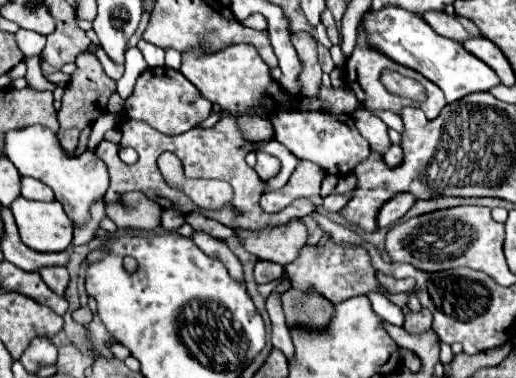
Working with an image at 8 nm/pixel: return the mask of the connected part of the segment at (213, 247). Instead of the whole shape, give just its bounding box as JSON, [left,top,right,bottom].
[193,232,245,284]

